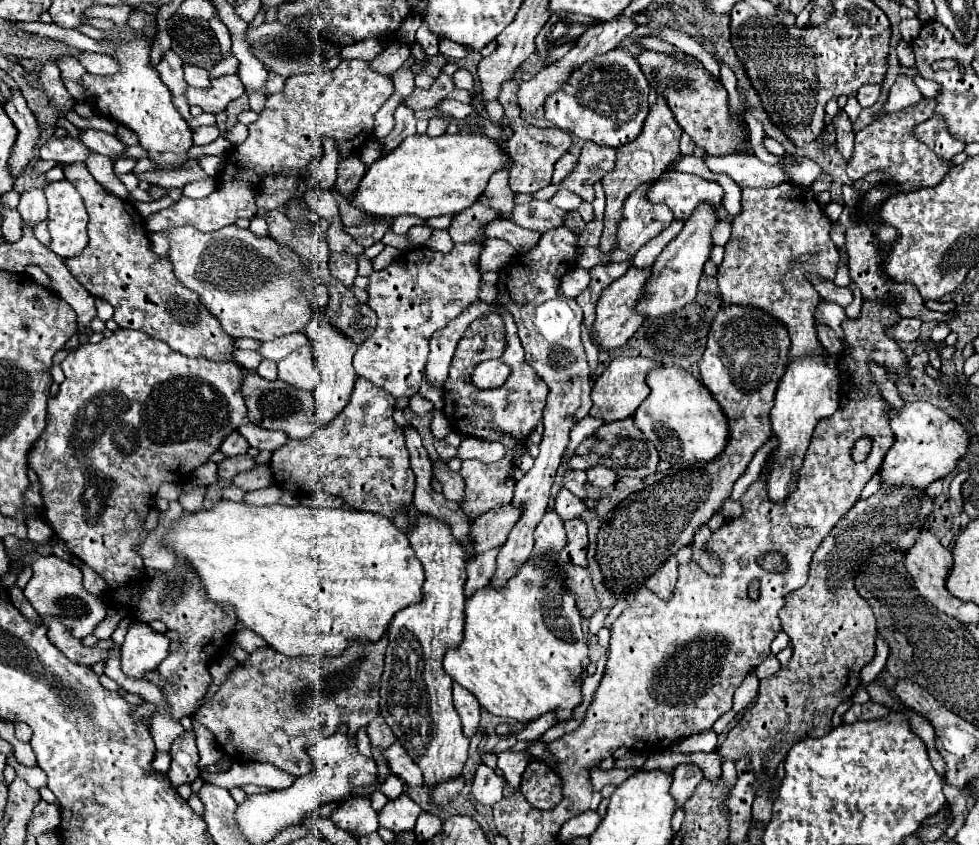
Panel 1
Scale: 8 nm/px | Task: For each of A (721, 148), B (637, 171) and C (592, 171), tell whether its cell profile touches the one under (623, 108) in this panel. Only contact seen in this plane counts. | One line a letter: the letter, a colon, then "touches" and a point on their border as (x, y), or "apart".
A: touches (642, 71)
B: touches (639, 134)
C: touches (599, 144)

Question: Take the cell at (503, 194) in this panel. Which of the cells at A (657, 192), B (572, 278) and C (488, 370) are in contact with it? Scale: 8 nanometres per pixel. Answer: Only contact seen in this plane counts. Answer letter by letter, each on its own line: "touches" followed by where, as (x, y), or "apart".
A: apart
B: apart
C: apart

